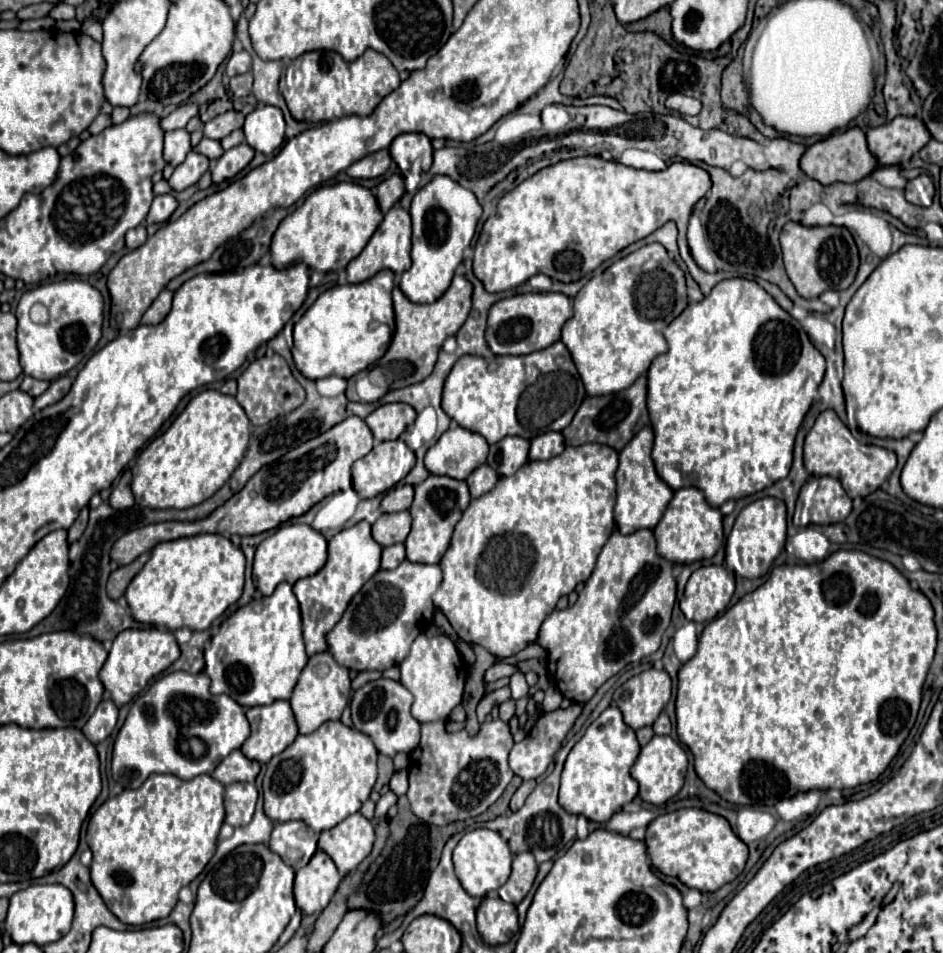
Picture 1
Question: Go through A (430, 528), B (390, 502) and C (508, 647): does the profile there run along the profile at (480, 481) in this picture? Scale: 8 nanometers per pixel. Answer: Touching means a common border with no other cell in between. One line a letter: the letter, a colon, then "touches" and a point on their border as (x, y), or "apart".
A: touches (468, 489)
B: apart
C: touches (488, 492)

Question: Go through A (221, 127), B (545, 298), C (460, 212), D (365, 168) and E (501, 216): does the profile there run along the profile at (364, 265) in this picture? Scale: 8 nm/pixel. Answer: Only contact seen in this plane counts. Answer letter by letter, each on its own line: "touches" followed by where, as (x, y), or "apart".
A: apart
B: apart
C: touches (411, 244)
D: apart
E: apart

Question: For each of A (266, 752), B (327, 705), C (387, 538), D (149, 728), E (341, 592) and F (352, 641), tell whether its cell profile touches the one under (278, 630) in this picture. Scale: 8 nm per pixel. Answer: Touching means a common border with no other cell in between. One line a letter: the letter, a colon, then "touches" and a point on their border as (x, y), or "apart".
A: touches (268, 704)
B: touches (298, 678)
C: apart
D: touches (222, 693)
E: touches (301, 620)
F: apart

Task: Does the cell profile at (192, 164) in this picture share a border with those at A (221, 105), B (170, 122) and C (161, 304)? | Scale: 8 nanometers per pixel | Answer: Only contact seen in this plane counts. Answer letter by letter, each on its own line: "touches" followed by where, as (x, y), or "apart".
A: apart
B: apart
C: apart

